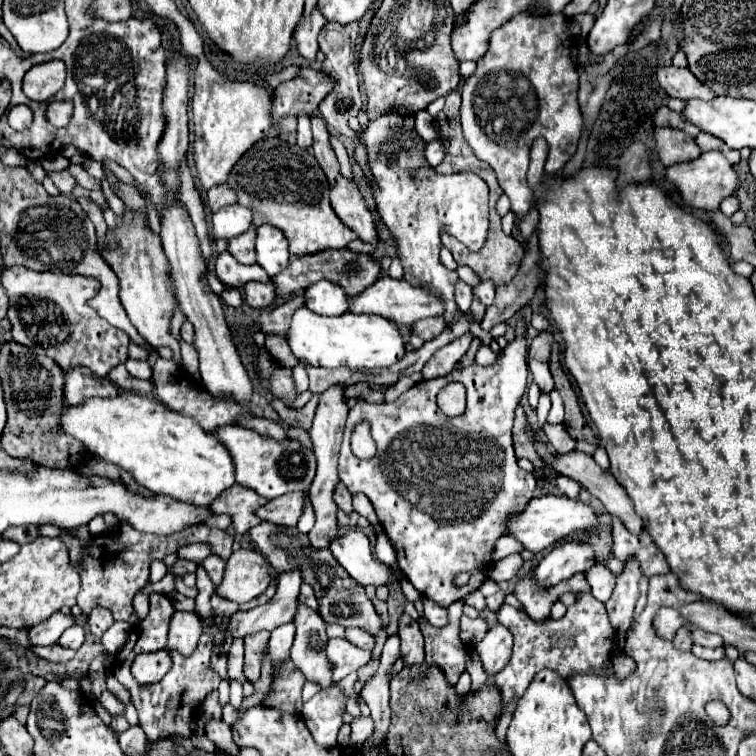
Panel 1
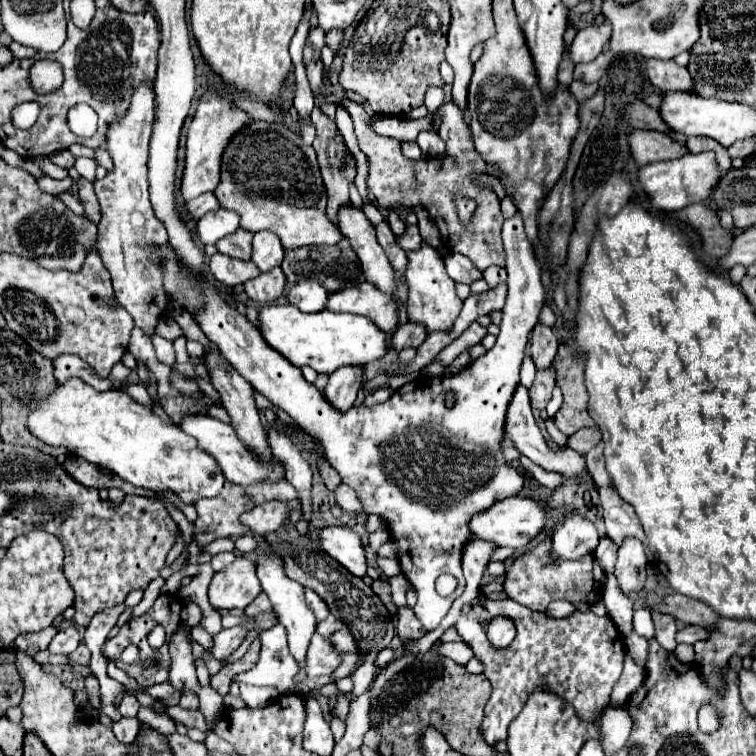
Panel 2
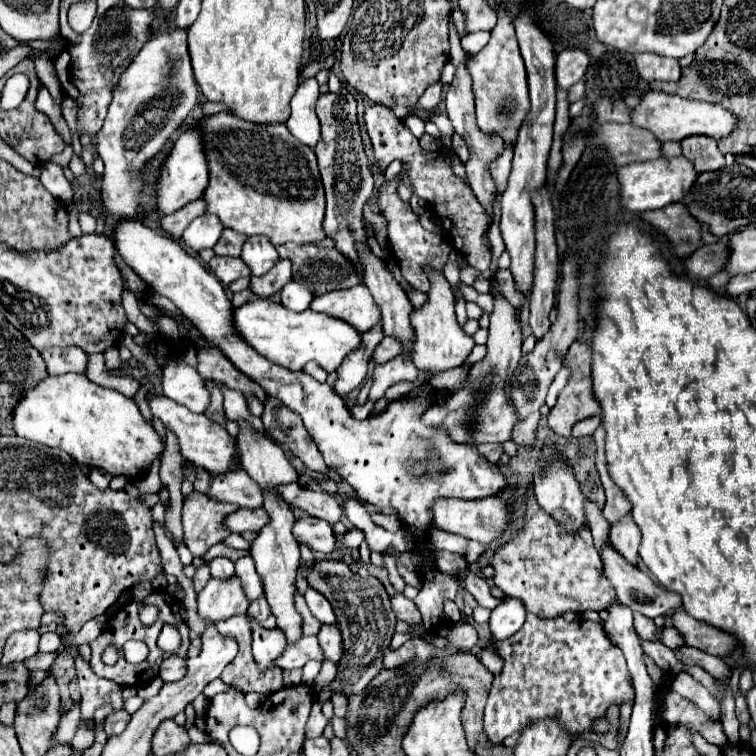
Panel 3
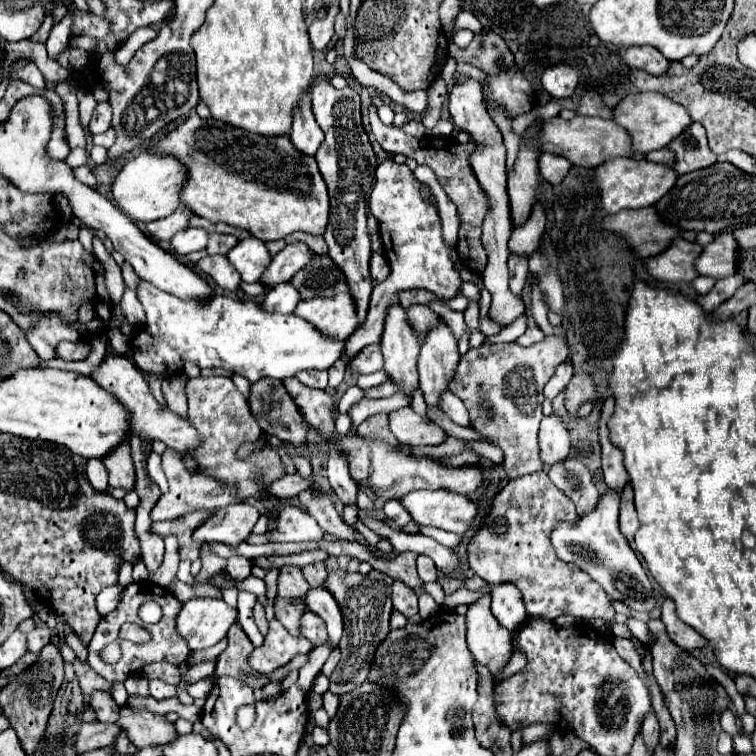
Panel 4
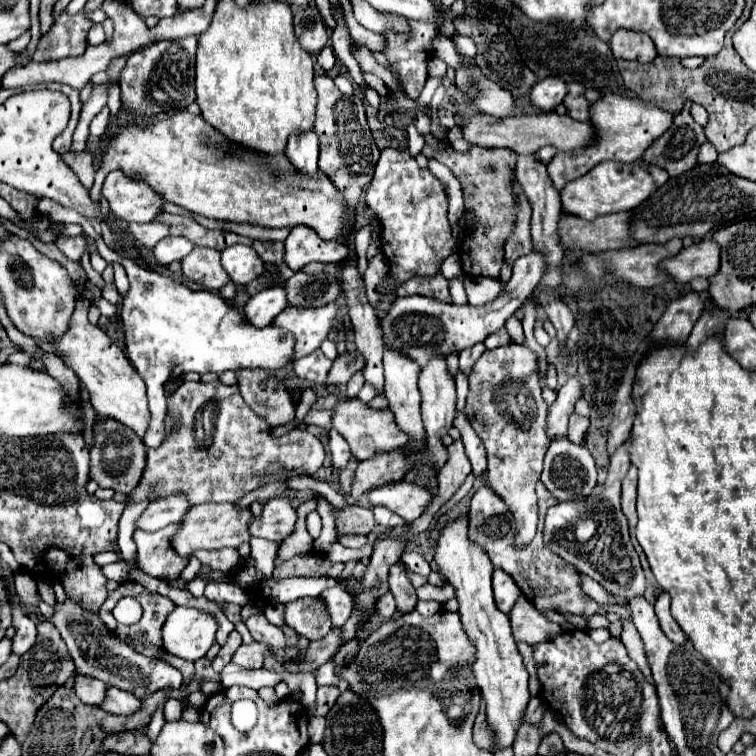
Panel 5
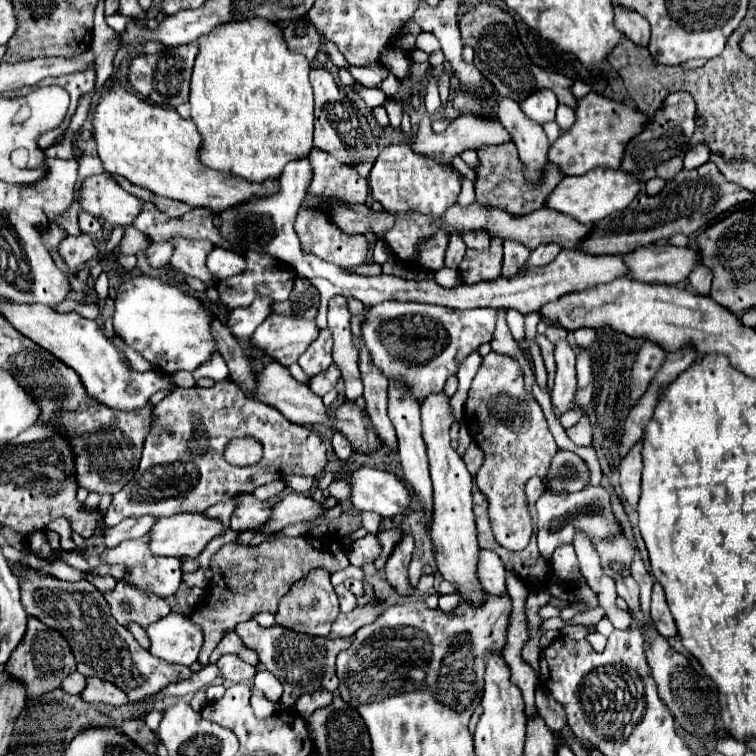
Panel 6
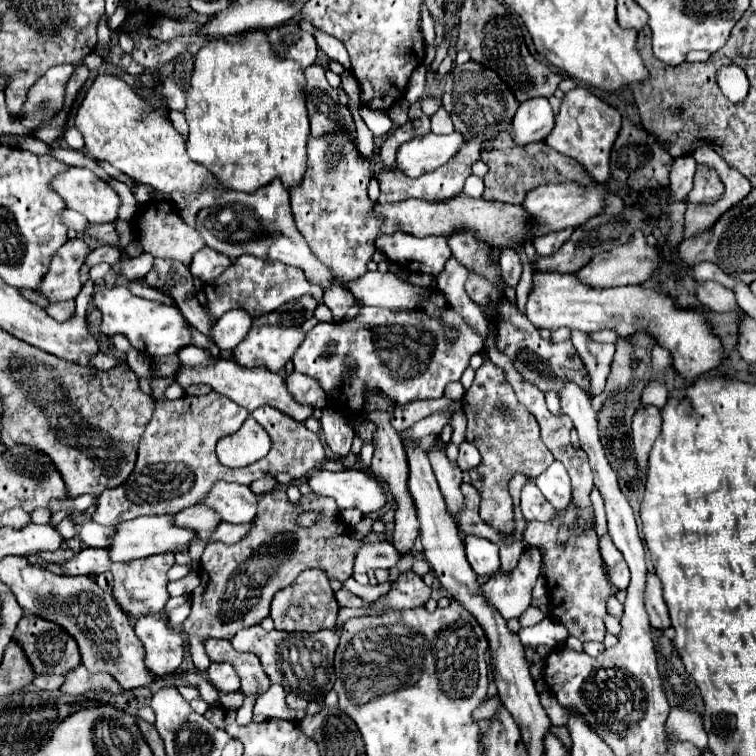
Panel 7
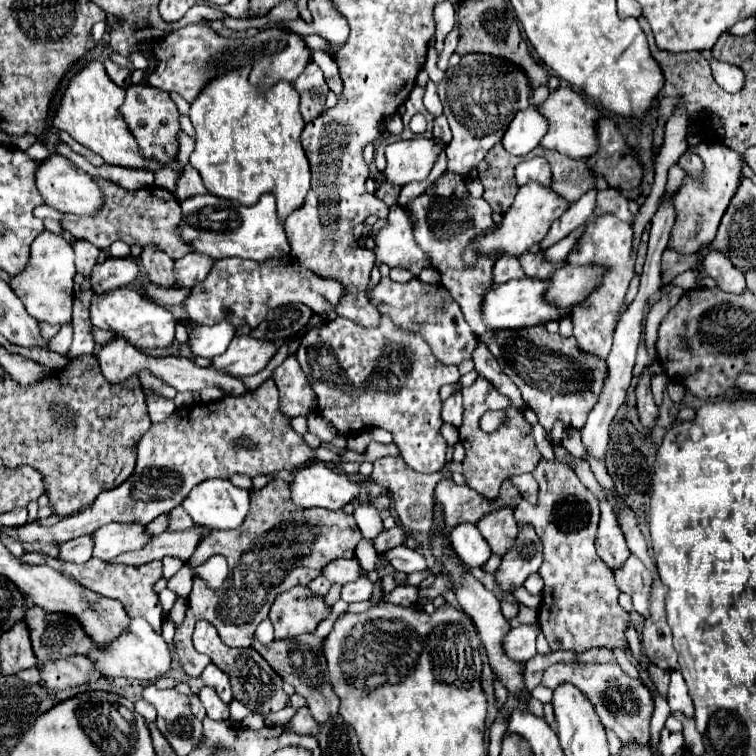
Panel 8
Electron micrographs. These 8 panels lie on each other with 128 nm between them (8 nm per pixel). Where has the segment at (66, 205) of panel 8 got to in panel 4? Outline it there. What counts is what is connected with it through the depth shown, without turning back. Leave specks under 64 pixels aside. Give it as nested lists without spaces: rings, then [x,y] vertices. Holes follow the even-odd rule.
[[[142,152],[140,156],[126,162],[126,166],[118,172],[112,184],[114,202],[132,220],[138,220],[138,222],[160,220],[172,214],[180,206],[182,184],[186,184],[184,174],[186,174],[186,166],[178,158],[166,156],[166,154]]]

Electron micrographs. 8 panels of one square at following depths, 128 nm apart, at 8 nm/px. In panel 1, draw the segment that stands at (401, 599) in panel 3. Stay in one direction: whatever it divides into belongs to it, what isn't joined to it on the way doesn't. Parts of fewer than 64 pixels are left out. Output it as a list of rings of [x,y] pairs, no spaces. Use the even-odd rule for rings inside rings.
[[[408,614],[400,618],[400,640],[402,640],[402,658],[404,666],[414,666],[424,662],[424,648],[422,648],[422,632],[418,622],[412,620]]]

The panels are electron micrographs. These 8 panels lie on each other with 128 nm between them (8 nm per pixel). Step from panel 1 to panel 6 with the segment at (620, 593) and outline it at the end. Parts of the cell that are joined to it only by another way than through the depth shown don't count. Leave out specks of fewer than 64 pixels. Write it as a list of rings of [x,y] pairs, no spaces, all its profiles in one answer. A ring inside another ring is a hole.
[[[636,444],[630,450],[630,456],[626,456],[620,462],[620,494],[622,500],[628,502],[632,508],[636,508],[640,498],[640,476],[642,476],[642,454],[640,444]]]

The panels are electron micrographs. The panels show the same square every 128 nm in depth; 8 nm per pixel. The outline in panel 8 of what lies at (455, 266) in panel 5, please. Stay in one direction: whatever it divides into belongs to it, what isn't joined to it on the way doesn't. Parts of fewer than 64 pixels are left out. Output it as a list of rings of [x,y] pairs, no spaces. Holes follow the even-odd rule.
[[[396,204],[390,208],[386,226],[378,230],[374,252],[380,262],[388,264],[390,268],[406,268],[414,276],[430,266],[426,252],[422,252],[414,240],[406,212]]]

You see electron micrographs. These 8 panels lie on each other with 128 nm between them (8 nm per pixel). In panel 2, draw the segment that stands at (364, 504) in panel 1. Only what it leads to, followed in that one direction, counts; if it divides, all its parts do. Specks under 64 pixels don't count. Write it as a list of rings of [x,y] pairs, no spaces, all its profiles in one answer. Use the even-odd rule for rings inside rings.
[[[342,484],[342,486],[336,490],[336,502],[338,502],[346,512],[350,512],[350,514],[360,514],[360,512],[364,512],[362,502],[360,502],[358,496],[352,492],[352,488],[346,486],[346,484]]]

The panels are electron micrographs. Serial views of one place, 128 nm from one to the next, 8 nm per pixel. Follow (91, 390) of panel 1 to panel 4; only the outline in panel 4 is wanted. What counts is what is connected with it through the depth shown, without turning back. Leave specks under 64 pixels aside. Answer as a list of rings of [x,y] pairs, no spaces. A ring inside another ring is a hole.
[[[58,316],[42,318],[32,332],[26,332],[26,338],[32,344],[32,348],[38,352],[42,362],[50,362],[56,358],[56,346],[62,340],[68,340],[72,344],[80,340],[80,336],[74,330],[66,328]]]

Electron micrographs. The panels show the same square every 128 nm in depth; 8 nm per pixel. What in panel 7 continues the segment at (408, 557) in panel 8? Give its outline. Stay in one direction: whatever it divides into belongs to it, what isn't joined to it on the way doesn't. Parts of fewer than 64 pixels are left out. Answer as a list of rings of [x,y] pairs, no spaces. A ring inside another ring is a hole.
[[[368,542],[358,550],[354,560],[354,572],[368,572],[376,568],[392,568],[400,560],[400,554],[390,542]]]

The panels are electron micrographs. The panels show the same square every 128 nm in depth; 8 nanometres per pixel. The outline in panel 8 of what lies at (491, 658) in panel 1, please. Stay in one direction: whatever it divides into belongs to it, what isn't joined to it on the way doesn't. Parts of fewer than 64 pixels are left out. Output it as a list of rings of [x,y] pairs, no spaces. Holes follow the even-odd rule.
[[[474,524],[456,526],[454,530],[450,530],[450,540],[454,552],[472,568],[482,568],[492,556],[488,542]]]

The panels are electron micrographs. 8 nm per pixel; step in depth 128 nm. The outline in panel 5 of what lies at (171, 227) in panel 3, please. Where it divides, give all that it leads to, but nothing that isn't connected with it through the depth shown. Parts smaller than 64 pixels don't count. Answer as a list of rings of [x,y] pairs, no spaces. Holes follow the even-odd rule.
[[[148,222],[148,224],[130,224],[128,232],[134,238],[136,246],[150,250],[154,248],[154,244],[158,244],[162,238],[170,234],[170,228],[166,228],[166,224],[162,222]]]

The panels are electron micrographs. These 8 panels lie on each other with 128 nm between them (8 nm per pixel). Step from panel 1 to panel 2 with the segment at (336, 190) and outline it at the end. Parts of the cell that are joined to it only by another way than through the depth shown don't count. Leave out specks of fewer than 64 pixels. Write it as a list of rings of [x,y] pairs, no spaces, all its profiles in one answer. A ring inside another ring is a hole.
[[[352,202],[344,204],[338,210],[338,228],[352,242],[352,250],[358,254],[362,262],[362,270],[366,280],[376,284],[382,292],[396,292],[396,276],[394,268],[388,262],[382,246],[376,240],[376,230],[372,222],[366,218],[362,208],[356,208]]]

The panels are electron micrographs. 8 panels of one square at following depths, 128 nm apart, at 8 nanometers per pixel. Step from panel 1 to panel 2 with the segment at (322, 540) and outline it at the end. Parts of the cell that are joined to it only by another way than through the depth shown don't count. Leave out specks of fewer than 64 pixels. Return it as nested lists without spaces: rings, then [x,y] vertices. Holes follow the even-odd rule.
[[[342,366],[338,368],[338,372],[332,372],[328,378],[326,388],[322,390],[322,394],[326,394],[326,400],[330,400],[330,404],[342,412],[346,412],[348,408],[352,408],[356,394],[362,386],[362,374],[364,374],[364,366]]]

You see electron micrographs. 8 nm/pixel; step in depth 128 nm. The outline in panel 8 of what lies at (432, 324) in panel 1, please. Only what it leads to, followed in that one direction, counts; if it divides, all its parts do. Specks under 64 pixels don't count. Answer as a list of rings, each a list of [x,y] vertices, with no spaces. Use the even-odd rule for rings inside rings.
[[[288,356],[272,374],[280,392],[280,410],[284,416],[294,418],[314,410],[314,390],[310,388],[296,356]]]

